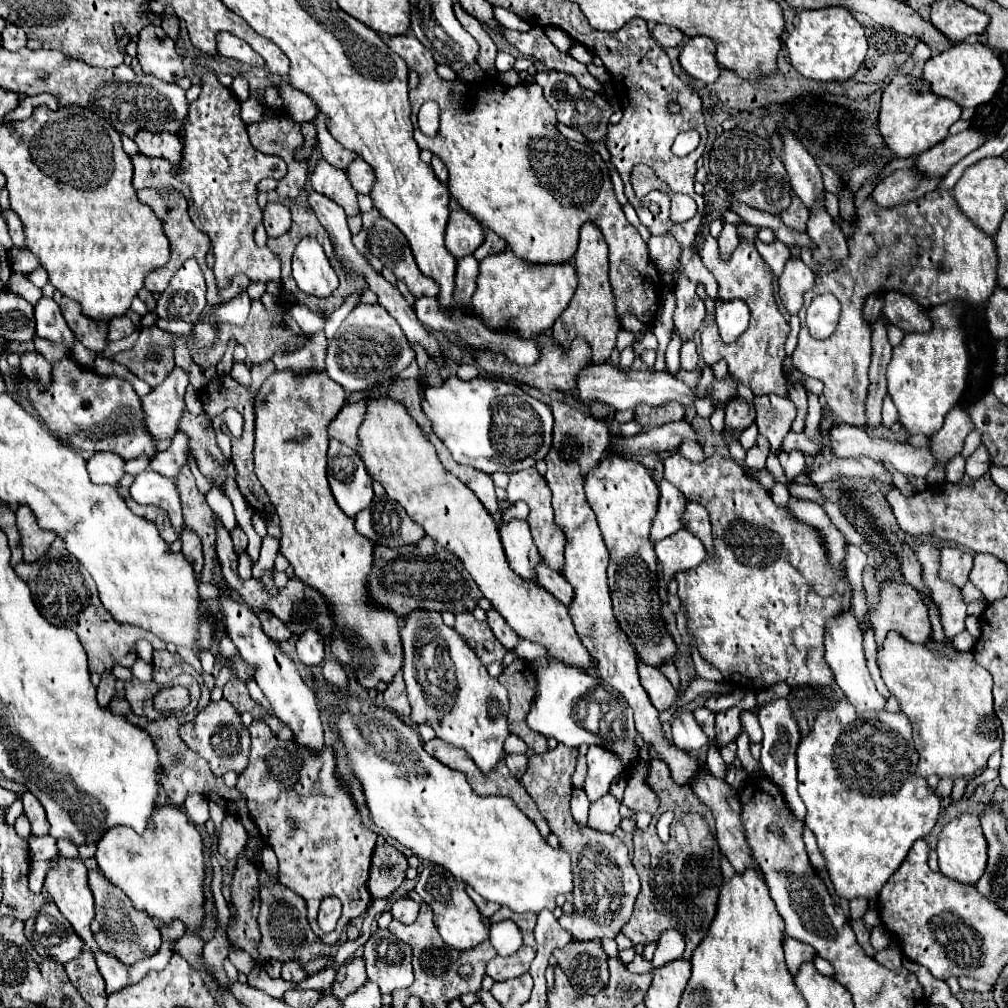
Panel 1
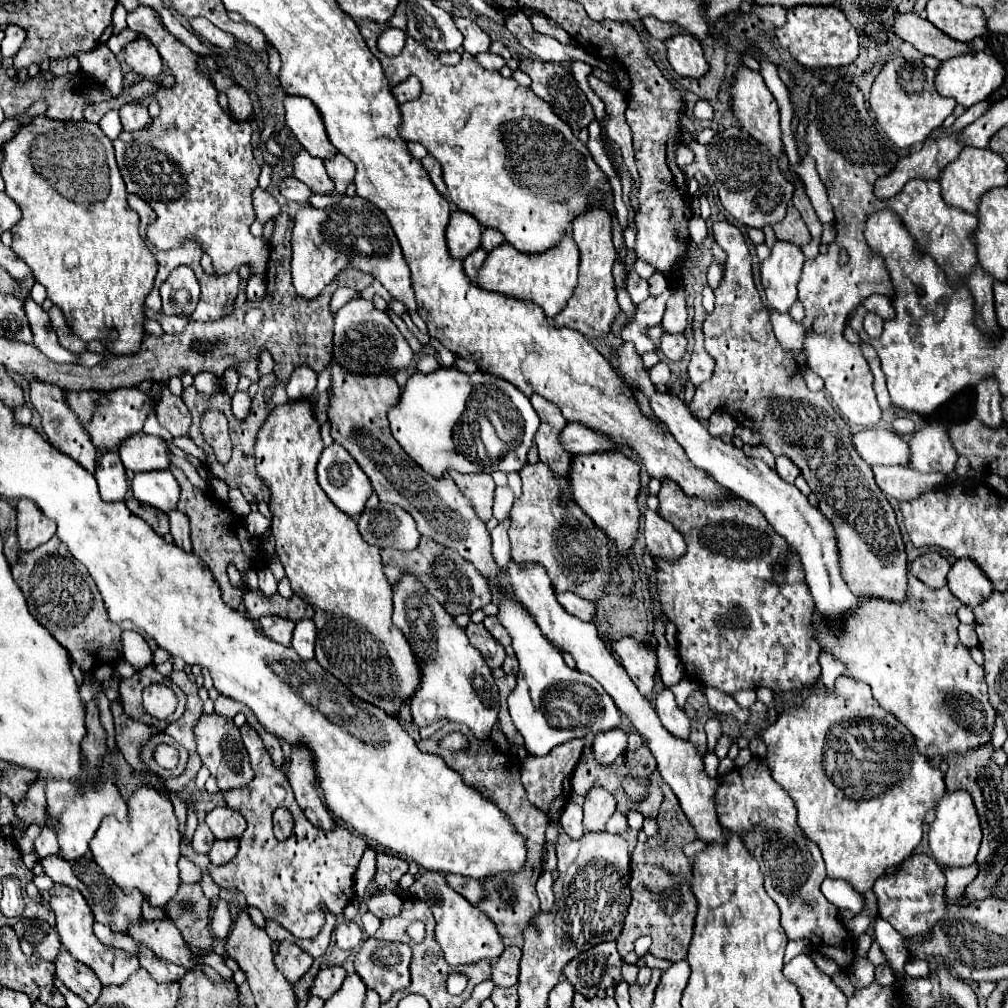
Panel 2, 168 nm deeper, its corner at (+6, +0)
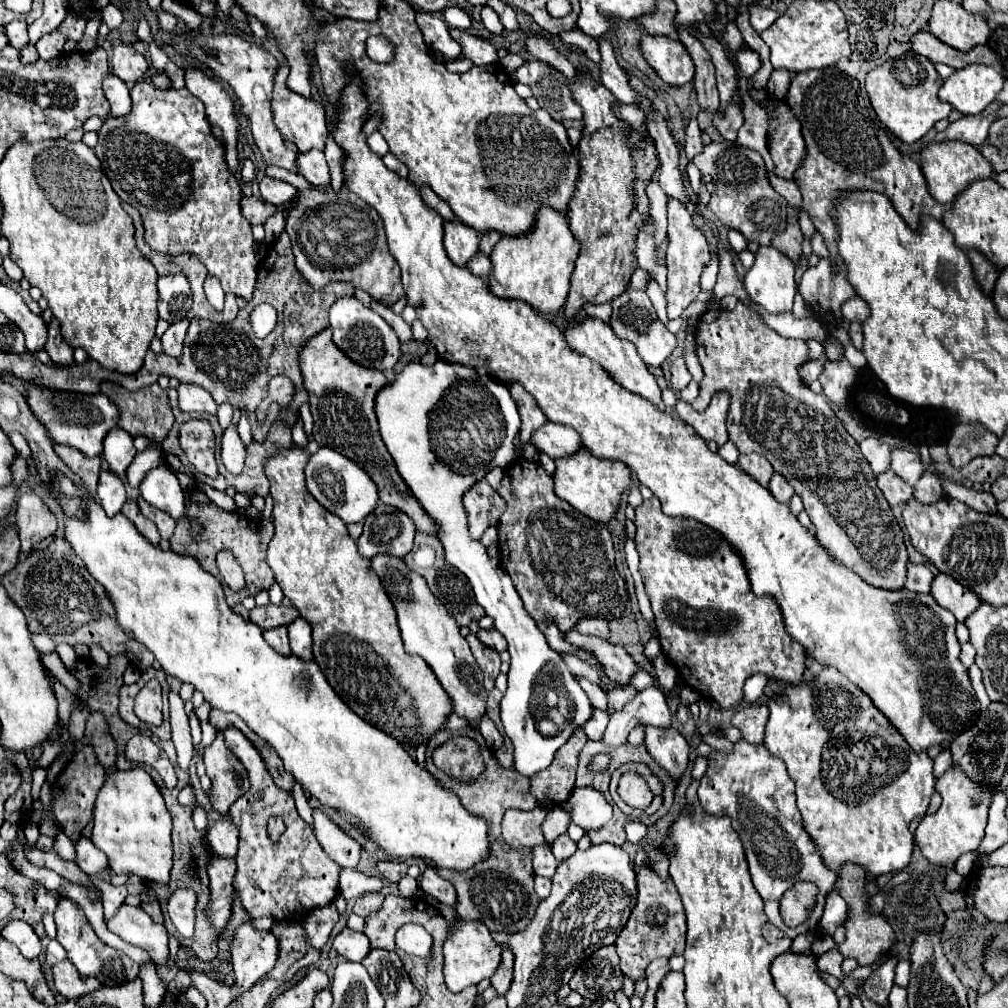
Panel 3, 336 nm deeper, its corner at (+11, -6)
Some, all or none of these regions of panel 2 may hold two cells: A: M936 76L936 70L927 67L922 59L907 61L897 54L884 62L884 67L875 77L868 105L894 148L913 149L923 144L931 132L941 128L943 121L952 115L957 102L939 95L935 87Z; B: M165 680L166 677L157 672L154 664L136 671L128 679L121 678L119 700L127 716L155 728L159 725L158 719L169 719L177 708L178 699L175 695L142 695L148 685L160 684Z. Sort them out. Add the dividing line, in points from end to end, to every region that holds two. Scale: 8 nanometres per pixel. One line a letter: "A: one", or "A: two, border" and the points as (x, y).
A: one
B: two, border (142, 695), (142, 707), (157, 719)

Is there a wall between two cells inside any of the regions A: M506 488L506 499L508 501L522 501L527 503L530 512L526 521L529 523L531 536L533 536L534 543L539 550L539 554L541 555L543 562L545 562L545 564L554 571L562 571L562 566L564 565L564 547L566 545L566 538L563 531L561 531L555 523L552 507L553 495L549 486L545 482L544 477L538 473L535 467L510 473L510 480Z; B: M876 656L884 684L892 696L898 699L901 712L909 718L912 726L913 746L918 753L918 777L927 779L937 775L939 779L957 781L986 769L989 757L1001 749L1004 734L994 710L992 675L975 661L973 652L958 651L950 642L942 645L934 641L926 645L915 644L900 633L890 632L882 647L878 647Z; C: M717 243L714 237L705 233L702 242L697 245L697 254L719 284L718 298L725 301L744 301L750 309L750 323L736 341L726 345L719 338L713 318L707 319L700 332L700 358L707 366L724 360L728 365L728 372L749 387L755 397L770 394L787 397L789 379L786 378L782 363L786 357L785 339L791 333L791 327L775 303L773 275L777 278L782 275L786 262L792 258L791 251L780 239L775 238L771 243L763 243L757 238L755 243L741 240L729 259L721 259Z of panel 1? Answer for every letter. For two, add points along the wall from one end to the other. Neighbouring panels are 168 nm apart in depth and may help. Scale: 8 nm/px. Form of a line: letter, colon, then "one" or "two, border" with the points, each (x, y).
A: one
B: one
C: two, border (754, 243), (756, 250), (773, 274)

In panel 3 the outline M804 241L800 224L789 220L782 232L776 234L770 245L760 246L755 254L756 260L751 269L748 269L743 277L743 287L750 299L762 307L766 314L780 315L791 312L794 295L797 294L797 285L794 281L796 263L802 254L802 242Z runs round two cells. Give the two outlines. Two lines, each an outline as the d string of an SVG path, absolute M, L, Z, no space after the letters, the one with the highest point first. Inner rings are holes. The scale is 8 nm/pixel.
M789 220L782 232L773 237L771 245L797 263L802 254L803 241L804 237L800 224L797 221Z
M771 244L760 246L755 256L754 265L747 270L743 277L743 287L750 295L750 299L758 307L762 307L766 314L780 315L791 312L794 295L797 294L797 285L794 281L796 262Z

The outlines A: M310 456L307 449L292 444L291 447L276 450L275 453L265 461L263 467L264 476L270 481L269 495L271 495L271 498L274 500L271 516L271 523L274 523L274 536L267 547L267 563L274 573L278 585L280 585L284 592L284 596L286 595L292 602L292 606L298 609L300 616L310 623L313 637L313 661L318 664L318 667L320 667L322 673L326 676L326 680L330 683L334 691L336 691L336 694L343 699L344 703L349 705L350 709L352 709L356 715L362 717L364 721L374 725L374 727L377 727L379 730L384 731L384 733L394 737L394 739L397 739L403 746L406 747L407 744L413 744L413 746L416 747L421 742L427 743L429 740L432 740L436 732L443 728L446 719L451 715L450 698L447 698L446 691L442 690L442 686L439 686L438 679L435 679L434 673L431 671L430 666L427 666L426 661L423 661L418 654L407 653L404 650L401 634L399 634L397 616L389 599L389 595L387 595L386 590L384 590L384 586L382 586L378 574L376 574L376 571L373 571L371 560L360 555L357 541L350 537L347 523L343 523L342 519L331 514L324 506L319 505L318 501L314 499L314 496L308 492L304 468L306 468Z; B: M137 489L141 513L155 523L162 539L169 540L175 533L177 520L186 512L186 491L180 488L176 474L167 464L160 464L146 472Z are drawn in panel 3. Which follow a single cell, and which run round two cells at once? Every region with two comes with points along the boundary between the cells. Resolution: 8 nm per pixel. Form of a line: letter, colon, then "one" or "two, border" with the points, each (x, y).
A: one
B: two, border (139, 498), (141, 497), (150, 505), (163, 510), (176, 520)

